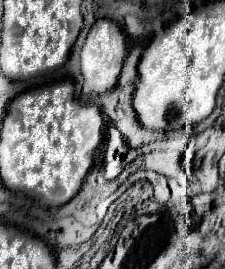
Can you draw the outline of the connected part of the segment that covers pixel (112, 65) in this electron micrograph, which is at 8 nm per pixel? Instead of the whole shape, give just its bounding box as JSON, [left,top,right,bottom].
[81,18,127,96]

